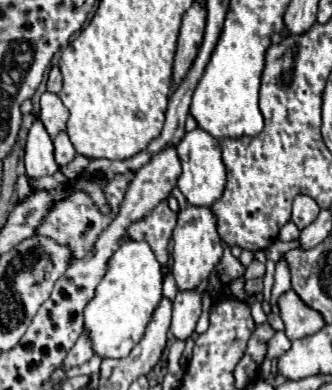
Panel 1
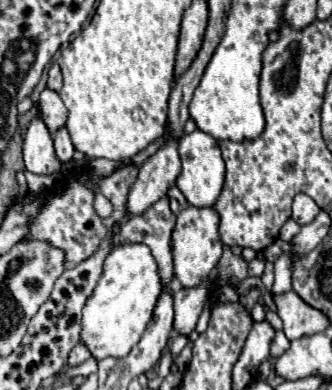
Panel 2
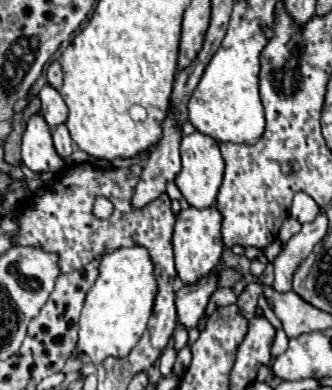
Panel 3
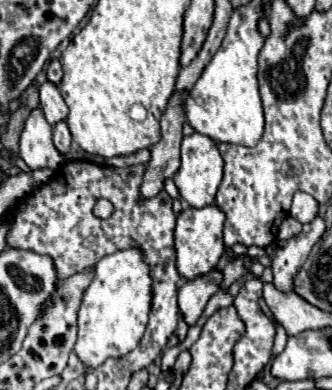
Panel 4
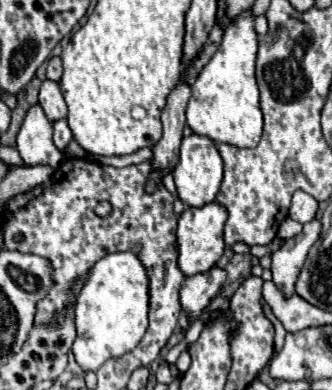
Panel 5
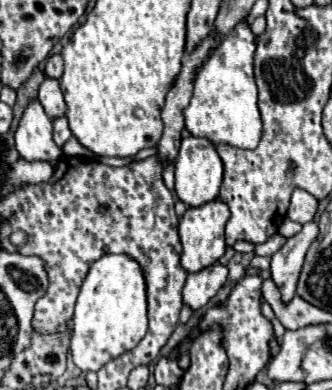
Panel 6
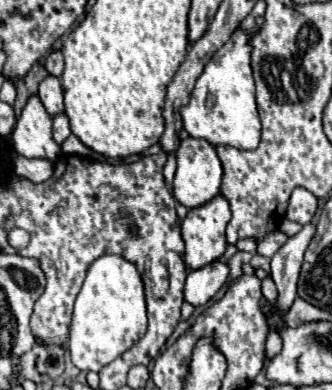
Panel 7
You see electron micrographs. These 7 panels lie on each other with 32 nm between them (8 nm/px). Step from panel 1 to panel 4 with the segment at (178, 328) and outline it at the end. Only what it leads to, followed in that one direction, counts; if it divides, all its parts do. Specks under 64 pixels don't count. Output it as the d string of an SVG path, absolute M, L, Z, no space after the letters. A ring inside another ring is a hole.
M212 270L200 278L184 282L184 286L178 290L178 308L188 326L194 326L198 322L210 296L220 288L220 282L222 274L218 270Z

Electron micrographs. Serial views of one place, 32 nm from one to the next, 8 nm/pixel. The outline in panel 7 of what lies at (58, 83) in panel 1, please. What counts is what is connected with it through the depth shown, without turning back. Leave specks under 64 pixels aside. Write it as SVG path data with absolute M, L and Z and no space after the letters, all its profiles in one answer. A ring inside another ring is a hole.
M52 52L52 54L48 54L46 60L44 60L44 68L48 70L50 76L60 78L60 76L62 76L62 70L64 70L64 56L62 56L62 52Z

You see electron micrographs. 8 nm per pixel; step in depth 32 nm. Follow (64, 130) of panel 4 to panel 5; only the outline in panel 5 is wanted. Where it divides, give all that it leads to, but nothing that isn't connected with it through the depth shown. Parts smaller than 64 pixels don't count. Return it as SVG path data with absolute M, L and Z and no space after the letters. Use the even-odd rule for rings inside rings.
M58 120L54 124L54 144L56 144L56 148L60 152L66 152L70 140L72 140L72 132L68 128L68 122L66 120Z

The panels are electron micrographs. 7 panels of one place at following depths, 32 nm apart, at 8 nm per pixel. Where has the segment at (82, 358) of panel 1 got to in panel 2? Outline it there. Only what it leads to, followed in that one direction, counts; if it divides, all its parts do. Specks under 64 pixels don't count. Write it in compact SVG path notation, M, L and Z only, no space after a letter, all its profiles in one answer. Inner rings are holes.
M76 344L74 348L72 348L72 352L68 354L68 366L78 366L78 364L82 364L84 360L88 360L90 356L88 356L88 348L84 348L84 344Z

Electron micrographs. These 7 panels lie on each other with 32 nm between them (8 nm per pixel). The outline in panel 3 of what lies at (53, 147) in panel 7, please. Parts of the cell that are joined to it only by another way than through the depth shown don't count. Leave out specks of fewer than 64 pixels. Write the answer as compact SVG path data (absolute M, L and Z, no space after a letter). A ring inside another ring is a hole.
M40 114L28 120L26 132L22 136L22 160L36 174L40 172L56 174L64 168L64 160L52 148L50 128Z

